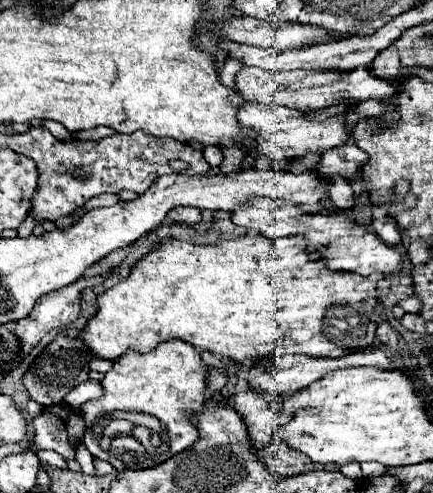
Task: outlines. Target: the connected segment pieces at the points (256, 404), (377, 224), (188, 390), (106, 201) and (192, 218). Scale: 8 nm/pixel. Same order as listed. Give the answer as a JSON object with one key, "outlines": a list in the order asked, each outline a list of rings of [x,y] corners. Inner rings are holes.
{"outlines":[[[[247,389],[247,391],[235,393],[233,397],[223,401],[223,405],[233,407],[241,415],[241,419],[247,427],[247,433],[249,433],[251,449],[267,447],[273,439],[275,429],[291,419],[291,415],[281,415],[269,407],[269,403],[275,399],[281,399],[281,397],[263,395],[253,389]]],[[[375,207],[373,209],[373,221],[371,221],[375,233],[379,235],[381,241],[385,241],[387,245],[399,245],[401,243],[401,233],[397,229],[397,221],[389,216],[387,211]]],[[[173,339],[173,341],[161,343],[159,347],[155,347],[155,351],[149,351],[149,353],[127,351],[127,355],[121,355],[117,361],[113,361],[113,367],[105,373],[101,387],[103,387],[103,395],[99,399],[91,399],[81,405],[81,415],[87,423],[83,443],[87,445],[93,457],[109,461],[117,471],[139,469],[141,465],[117,463],[117,447],[107,443],[103,445],[97,441],[91,429],[95,425],[95,419],[103,417],[103,413],[121,409],[121,411],[141,411],[157,417],[171,435],[171,452],[167,457],[181,453],[183,449],[191,447],[199,439],[199,431],[191,421],[191,417],[203,411],[205,391],[207,391],[207,367],[203,365],[201,355],[195,351],[193,345]]],[[[97,195],[95,199],[91,199],[91,203],[85,203],[85,209],[87,211],[91,211],[91,209],[95,209],[95,207],[107,207],[107,205],[115,205],[115,203],[119,203],[121,199],[119,199],[119,195]]],[[[175,207],[175,211],[167,213],[167,219],[177,221],[177,223],[187,223],[187,225],[195,225],[201,221],[201,211],[195,207]]]]}

